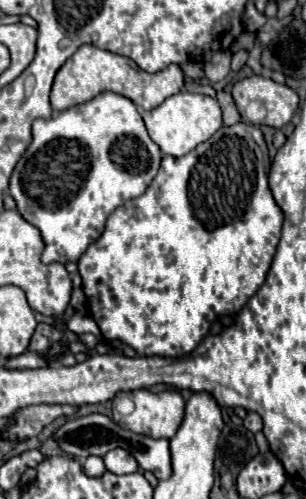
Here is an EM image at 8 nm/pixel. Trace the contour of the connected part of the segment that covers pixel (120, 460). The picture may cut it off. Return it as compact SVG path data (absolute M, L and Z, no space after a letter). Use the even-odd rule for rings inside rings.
M112 449L104 455L104 463L106 463L106 469L116 473L116 475L126 475L126 473L134 473L138 471L138 463L136 459L126 453L124 449Z

